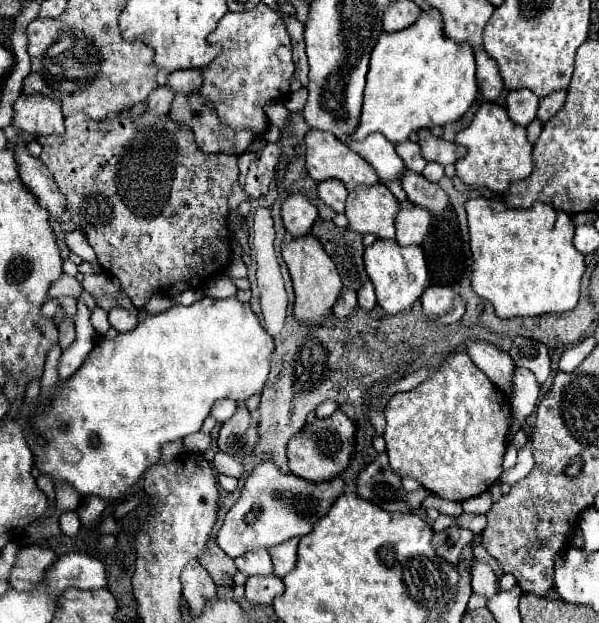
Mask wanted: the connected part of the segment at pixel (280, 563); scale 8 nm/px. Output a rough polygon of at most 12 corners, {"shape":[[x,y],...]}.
{"shape":[[298,539],[270,547],[274,575],[284,577],[296,565]]}

